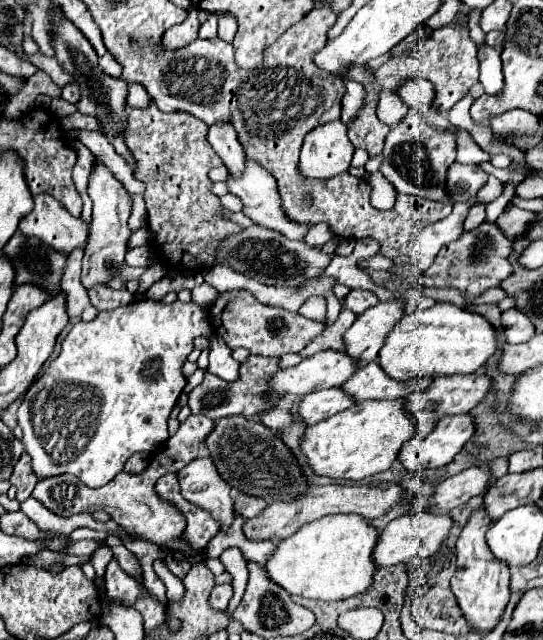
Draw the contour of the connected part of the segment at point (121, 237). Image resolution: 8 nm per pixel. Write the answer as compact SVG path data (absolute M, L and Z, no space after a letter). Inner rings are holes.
M95 158L95 164L91 168L87 192L89 192L89 198L93 200L93 218L91 218L93 236L89 238L89 248L85 248L85 256L83 256L81 284L87 290L91 290L97 284L109 286L113 282L111 278L117 276L125 264L125 254L127 254L125 250L131 236L131 230L127 226L129 214L131 214L131 196L99 158Z

